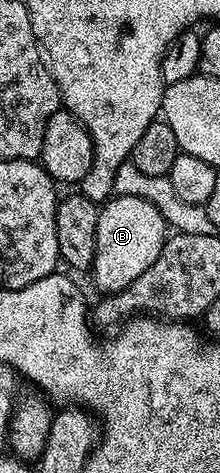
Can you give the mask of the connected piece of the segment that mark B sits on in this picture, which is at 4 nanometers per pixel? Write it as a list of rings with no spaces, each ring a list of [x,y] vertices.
[[[113,196],[103,203],[98,216],[96,255],[90,271],[100,292],[117,294],[122,288],[134,284],[134,280],[158,260],[169,230],[162,212],[150,200],[138,196]]]

